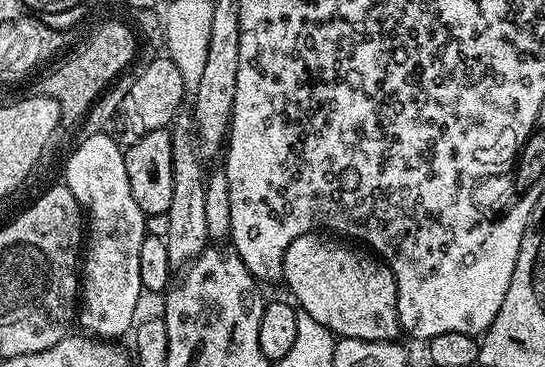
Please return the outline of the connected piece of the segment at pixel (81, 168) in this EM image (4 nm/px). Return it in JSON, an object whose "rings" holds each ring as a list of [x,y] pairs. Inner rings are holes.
{"rings":[[[89,133],[70,153],[63,183],[87,216],[83,266],[79,271],[80,330],[98,339],[120,340],[120,335],[130,334],[138,318],[137,306],[143,298],[139,281],[139,245],[143,245],[146,237],[146,215],[131,194],[124,150],[111,141],[111,137]]]}

